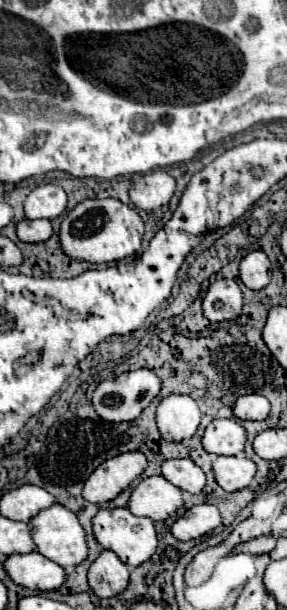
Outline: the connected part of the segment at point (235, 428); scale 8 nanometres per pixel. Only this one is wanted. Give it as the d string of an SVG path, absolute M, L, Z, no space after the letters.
M214 419L202 437L202 445L214 455L238 455L246 445L246 431L236 419Z

